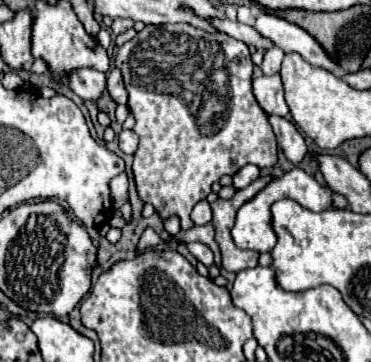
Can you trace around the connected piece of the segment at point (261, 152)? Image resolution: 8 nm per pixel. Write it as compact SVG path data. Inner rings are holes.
M185 23L159 27L147 25L135 35L135 39L119 47L115 65L123 73L129 93L129 109L137 119L133 127L133 131L139 135L139 147L133 161L137 193L143 201L149 201L155 207L161 219L179 217L181 229L189 229L193 227L193 221L189 219L193 205L203 201L211 193L211 185L223 175L235 175L247 163L253 163L261 169L275 167L277 141L271 125L267 123L267 113L259 107L251 93L253 61L249 47L243 41L223 33L207 35L205 31ZM203 105L213 109L213 119L195 119Z

